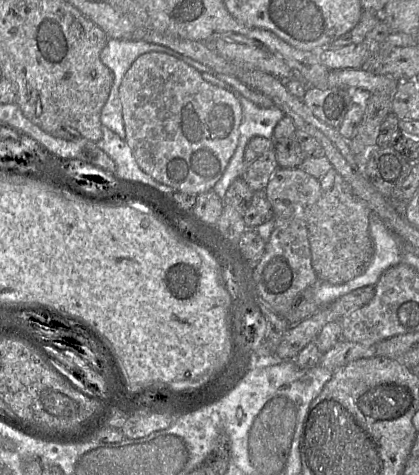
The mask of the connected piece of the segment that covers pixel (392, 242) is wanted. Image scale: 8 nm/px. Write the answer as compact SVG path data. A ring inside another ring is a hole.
M375 214L370 215L370 236L374 243L374 258L366 272L344 284L332 285L327 282L318 282L315 289L325 289L328 295L328 305L339 299L338 295L357 290L366 286L375 286L381 275L389 268L402 262L402 250L399 239Z

